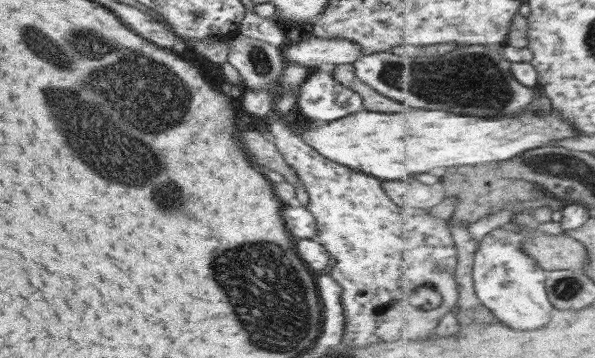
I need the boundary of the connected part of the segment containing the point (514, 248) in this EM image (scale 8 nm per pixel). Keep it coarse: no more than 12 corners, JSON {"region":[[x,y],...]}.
{"region":[[562,222],[496,228],[481,241],[476,289],[506,325],[546,327],[548,271],[526,240]]}

